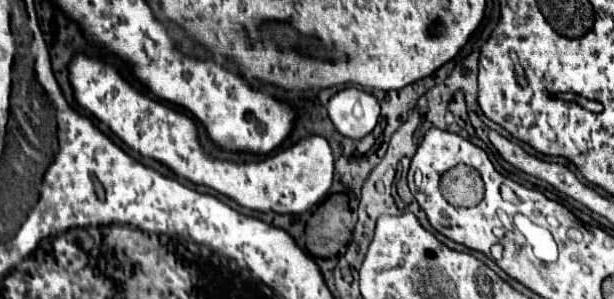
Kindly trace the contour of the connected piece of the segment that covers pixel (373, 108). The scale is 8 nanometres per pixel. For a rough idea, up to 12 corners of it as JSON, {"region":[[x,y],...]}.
{"region":[[347,87],[327,111],[341,135],[361,139],[377,125],[379,101]]}

